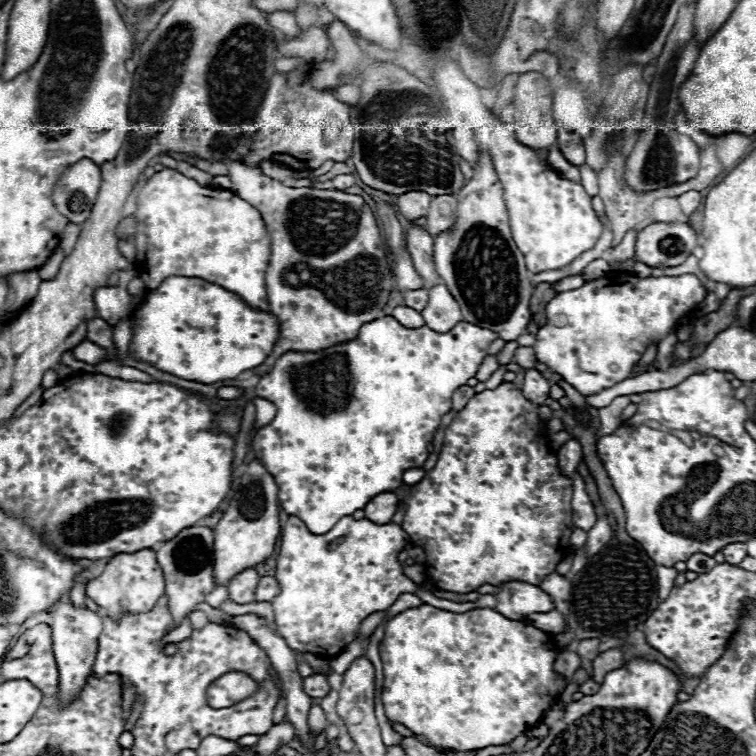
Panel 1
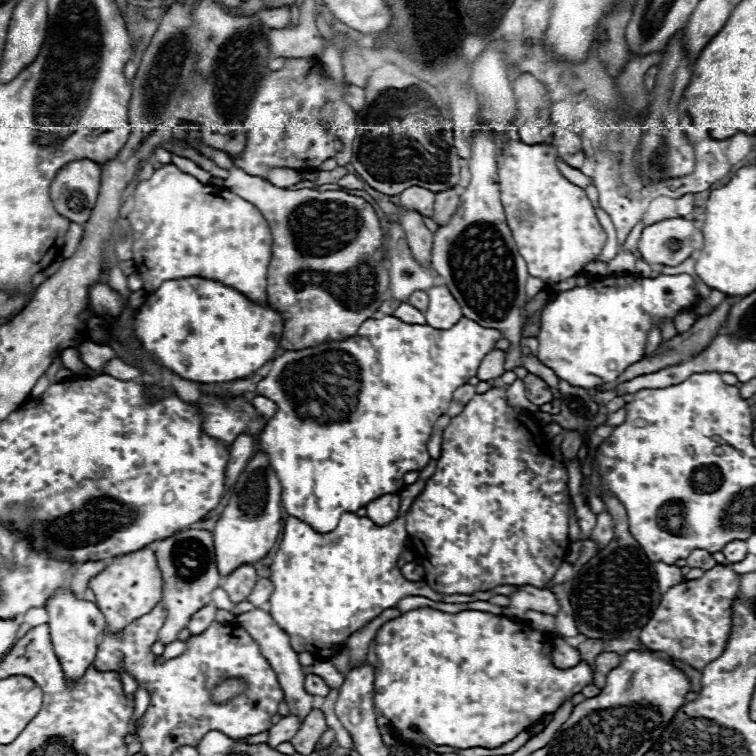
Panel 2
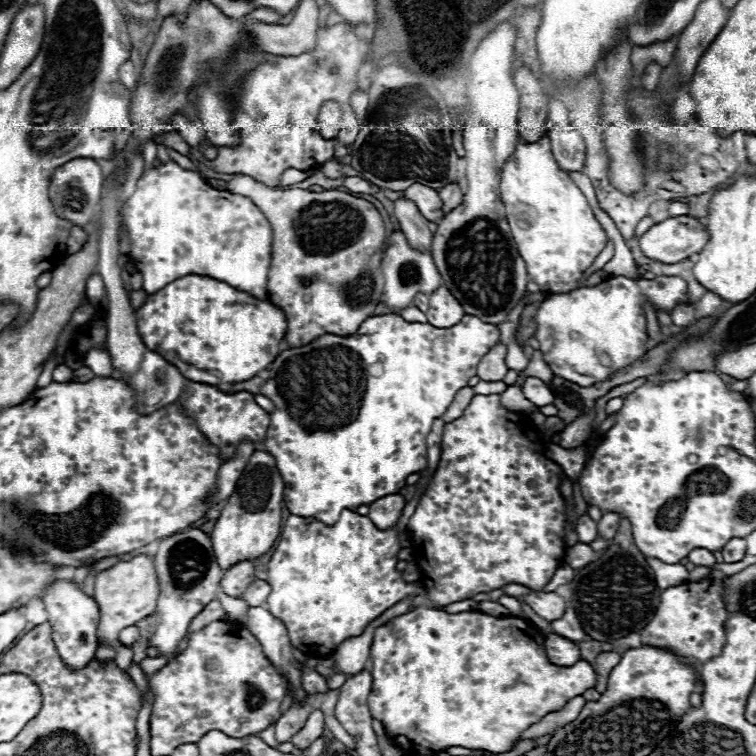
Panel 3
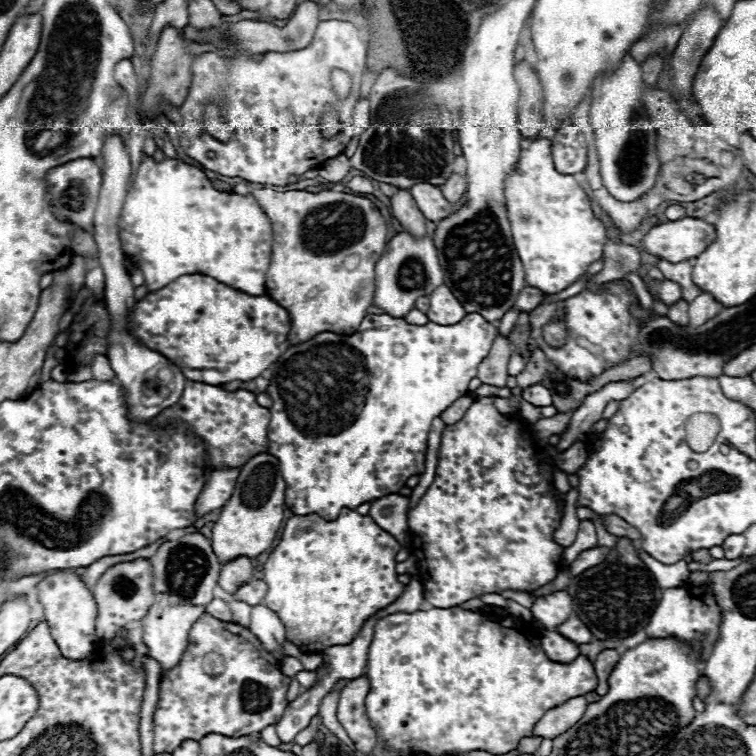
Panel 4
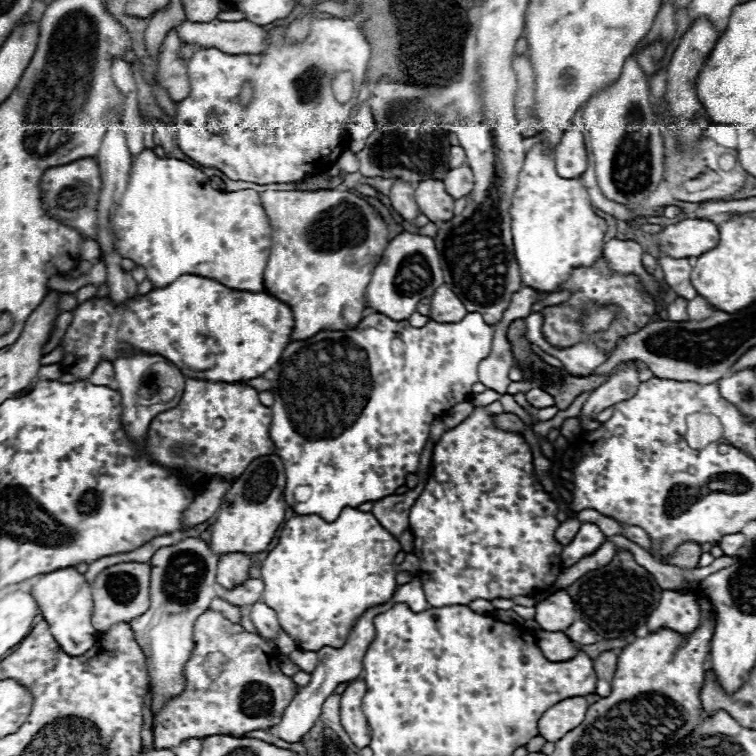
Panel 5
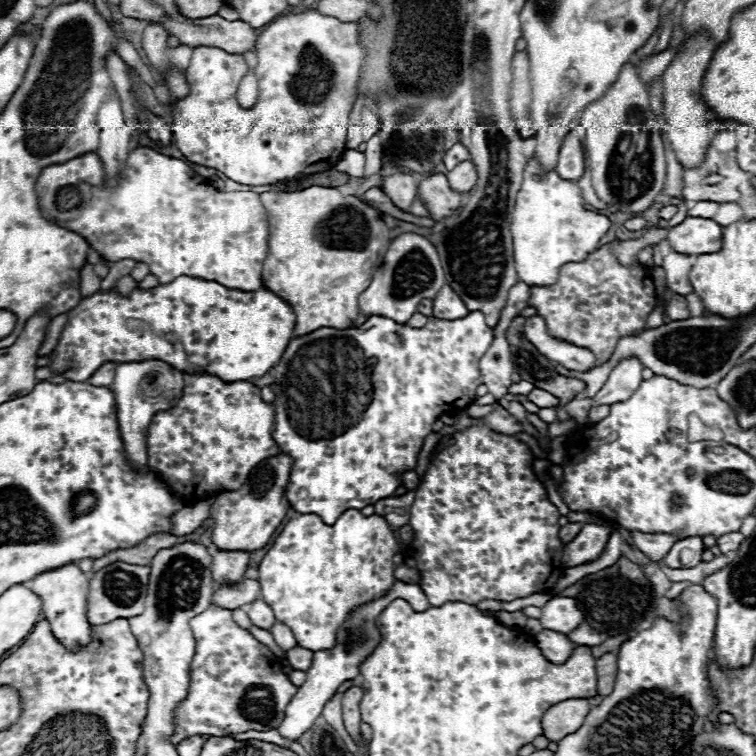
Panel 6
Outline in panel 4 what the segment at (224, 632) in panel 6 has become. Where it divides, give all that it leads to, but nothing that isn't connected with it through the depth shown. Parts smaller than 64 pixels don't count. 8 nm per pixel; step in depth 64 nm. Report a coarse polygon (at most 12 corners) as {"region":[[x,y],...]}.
{"region":[[200,616],[160,678],[154,754],[276,724],[290,678]]}

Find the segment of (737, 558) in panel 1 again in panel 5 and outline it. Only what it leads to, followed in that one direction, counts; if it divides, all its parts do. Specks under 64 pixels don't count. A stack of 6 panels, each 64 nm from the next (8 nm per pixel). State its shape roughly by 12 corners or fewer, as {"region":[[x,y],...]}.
{"region":[[728,534],[718,546],[724,556],[736,556],[746,542],[744,534]]}

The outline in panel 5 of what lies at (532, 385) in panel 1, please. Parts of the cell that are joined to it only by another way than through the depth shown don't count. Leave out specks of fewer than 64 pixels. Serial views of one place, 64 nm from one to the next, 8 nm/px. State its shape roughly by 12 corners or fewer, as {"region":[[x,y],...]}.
{"region":[[530,388],[526,400],[536,408],[554,406],[542,388]]}

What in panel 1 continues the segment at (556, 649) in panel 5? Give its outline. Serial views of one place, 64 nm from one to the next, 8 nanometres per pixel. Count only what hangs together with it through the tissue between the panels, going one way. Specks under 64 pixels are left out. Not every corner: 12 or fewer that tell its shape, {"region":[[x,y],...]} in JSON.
{"region":[[570,650],[558,652],[554,670],[572,678],[580,668],[580,658]]}

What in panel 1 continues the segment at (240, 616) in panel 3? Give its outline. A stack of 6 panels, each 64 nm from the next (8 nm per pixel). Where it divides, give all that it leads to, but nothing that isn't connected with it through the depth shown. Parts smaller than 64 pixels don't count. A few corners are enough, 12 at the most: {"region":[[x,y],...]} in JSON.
{"region":[[216,588],[206,596],[206,602],[216,608],[226,600],[228,590]]}

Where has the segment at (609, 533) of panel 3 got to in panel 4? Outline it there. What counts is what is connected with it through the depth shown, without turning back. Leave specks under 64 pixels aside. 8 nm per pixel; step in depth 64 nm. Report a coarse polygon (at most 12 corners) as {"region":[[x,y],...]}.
{"region":[[608,514],[606,530],[614,536],[640,538],[638,530],[620,516]]}

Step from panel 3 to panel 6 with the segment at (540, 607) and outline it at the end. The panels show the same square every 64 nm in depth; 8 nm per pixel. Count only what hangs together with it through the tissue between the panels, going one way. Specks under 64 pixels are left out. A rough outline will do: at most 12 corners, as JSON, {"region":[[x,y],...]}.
{"region":[[554,596],[538,618],[546,630],[570,634],[584,622],[576,602]]}

